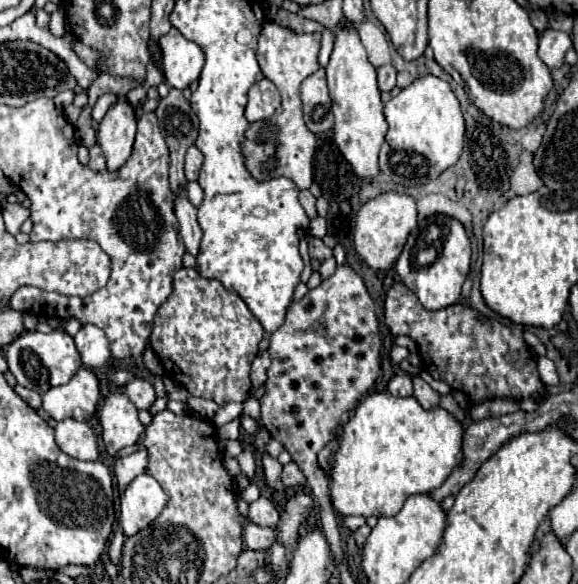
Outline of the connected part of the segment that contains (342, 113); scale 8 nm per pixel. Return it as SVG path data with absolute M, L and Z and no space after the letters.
M341 29L335 35L335 49L327 65L327 83L335 113L333 137L339 153L351 165L353 173L359 179L373 181L379 175L379 149L387 135L387 119L383 115L381 91L377 87L375 67L369 63L367 53L359 41L355 29Z

